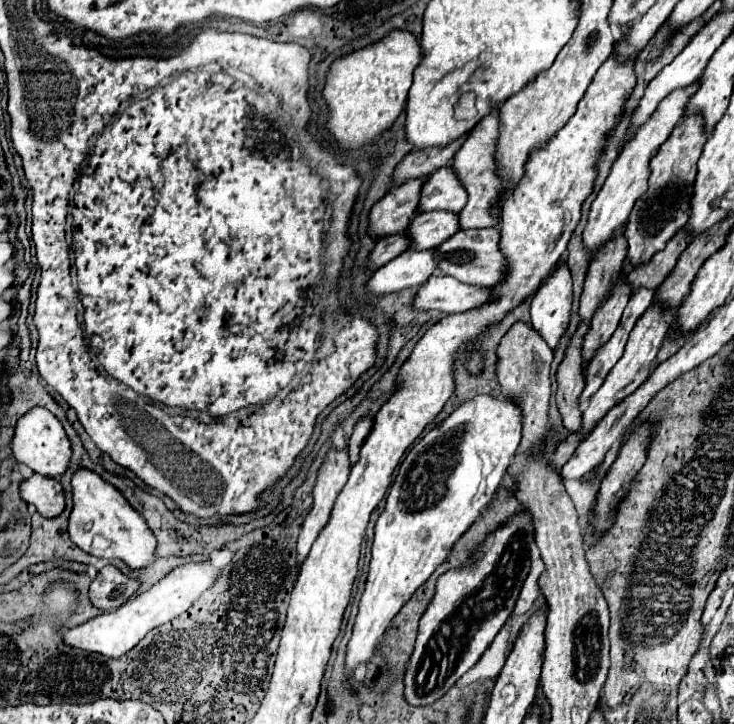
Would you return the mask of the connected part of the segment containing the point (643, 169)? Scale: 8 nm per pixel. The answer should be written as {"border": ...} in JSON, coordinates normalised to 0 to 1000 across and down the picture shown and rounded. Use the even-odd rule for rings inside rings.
{"border":[[[954,109],[946,112],[943,117],[932,120],[932,123],[921,123],[918,128],[913,128],[913,131],[896,145],[896,151],[888,156],[886,167],[880,167],[877,173],[872,173],[869,181],[864,184],[861,195],[856,195],[856,198],[850,200],[847,211],[845,211],[842,220],[837,222],[834,236],[831,236],[826,253],[820,256],[815,272],[812,272],[809,280],[807,280],[807,289],[804,289],[804,300],[801,300],[801,308],[798,308],[798,316],[796,316],[796,338],[801,341],[804,349],[812,349],[812,344],[815,344],[820,336],[828,333],[828,327],[837,322],[839,314],[853,311],[861,283],[864,283],[866,275],[880,264],[880,250],[883,250],[883,239],[886,239],[886,220],[896,211],[899,200],[913,189],[916,178],[918,178],[921,170],[929,164],[932,151],[935,151],[935,145],[937,145],[943,128],[951,126],[951,117],[954,117]]]}

